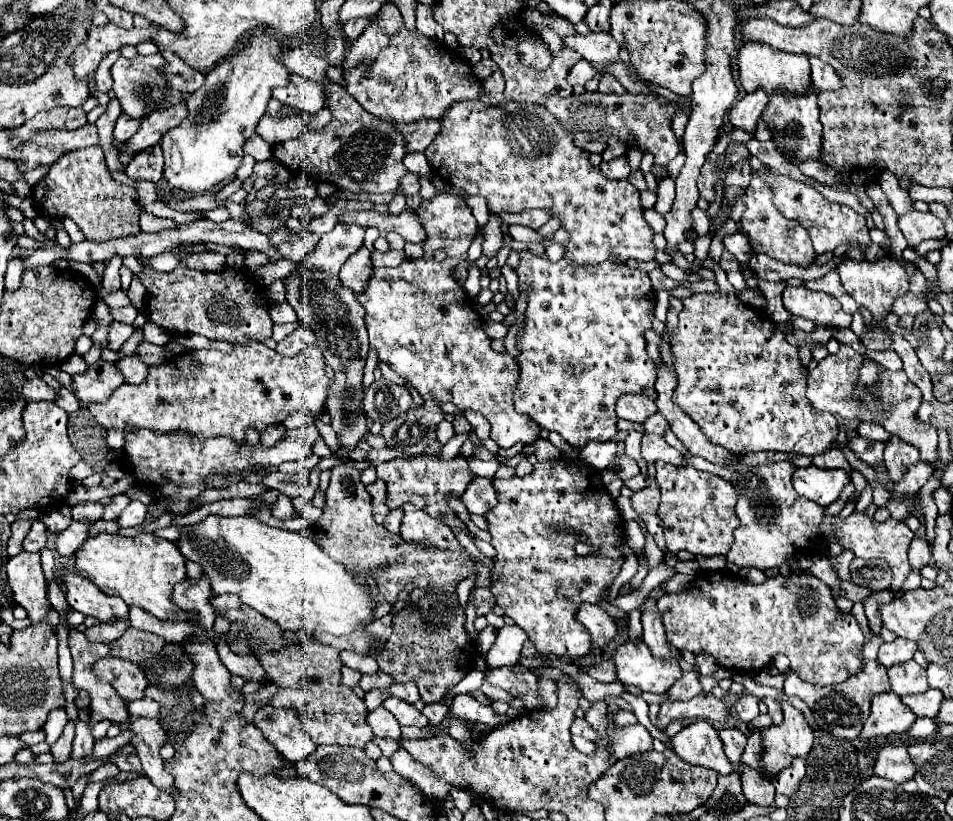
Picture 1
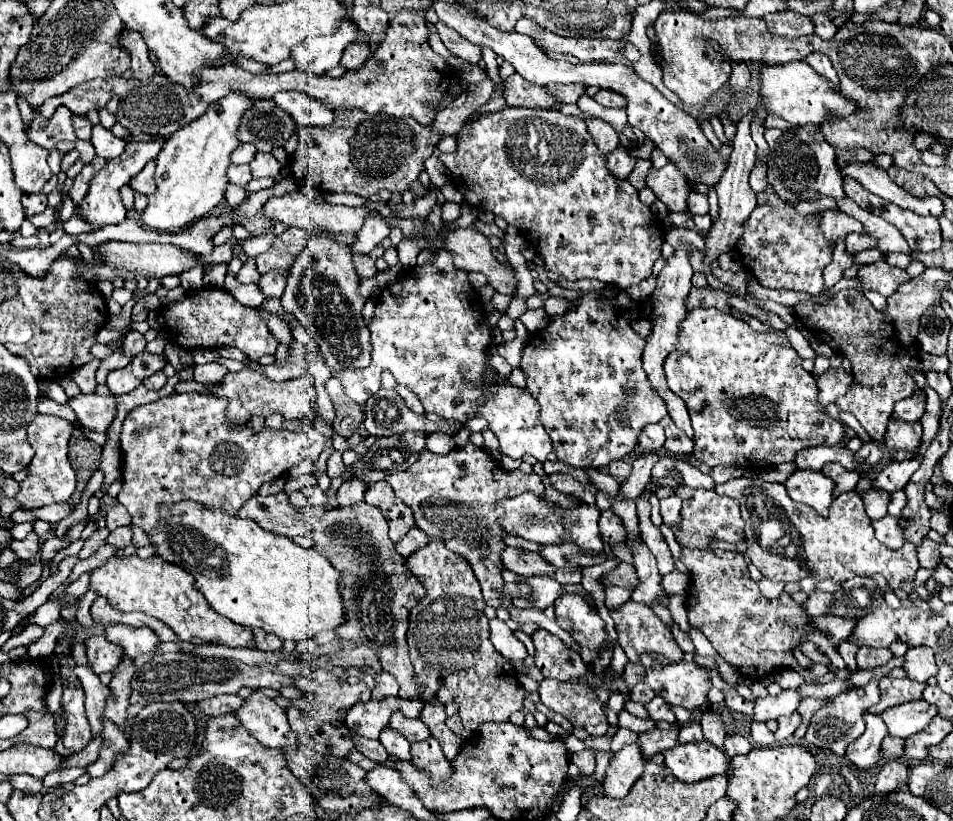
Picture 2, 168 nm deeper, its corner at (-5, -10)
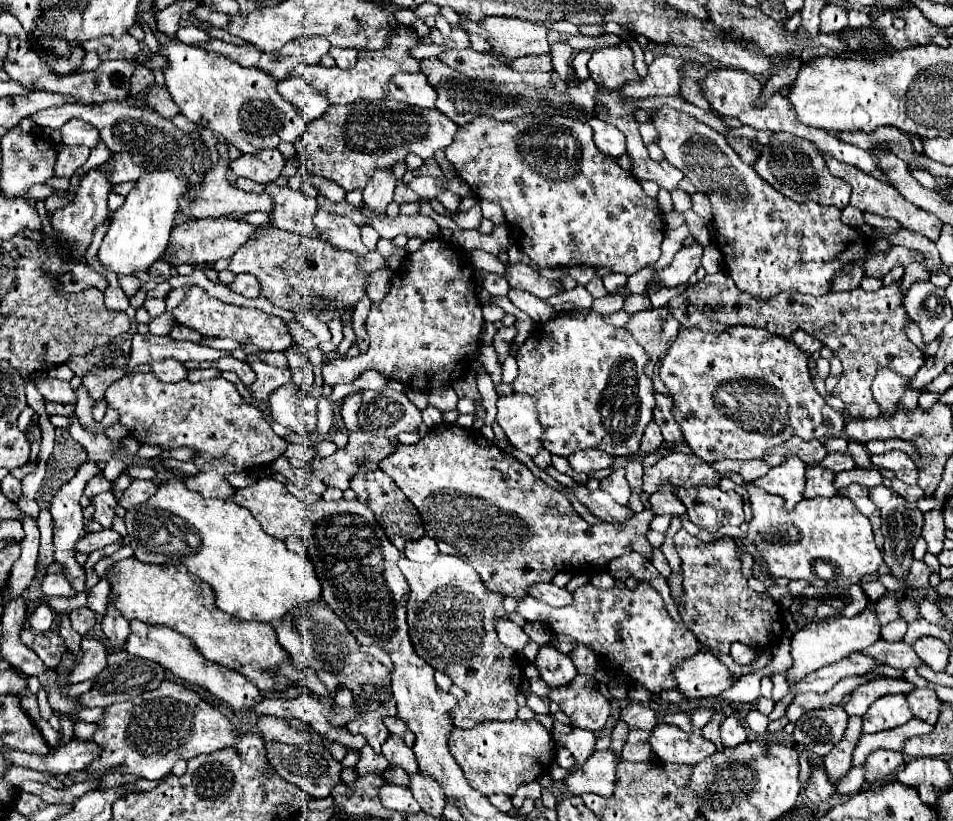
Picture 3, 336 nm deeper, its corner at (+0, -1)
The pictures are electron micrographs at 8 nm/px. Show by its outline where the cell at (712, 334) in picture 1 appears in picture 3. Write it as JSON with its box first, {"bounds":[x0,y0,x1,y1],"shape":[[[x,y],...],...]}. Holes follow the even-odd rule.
{"bounds":[661,327,845,463],"shape":[[[731,327],[721,335],[713,335],[713,333],[703,333],[701,329],[679,329],[679,337],[677,341],[669,347],[669,353],[665,355],[663,363],[661,363],[661,381],[665,383],[665,387],[671,393],[673,399],[673,417],[679,423],[679,429],[683,433],[683,439],[687,441],[687,445],[693,449],[693,453],[697,457],[701,457],[707,463],[715,463],[721,459],[761,459],[769,447],[781,445],[783,441],[787,441],[789,437],[797,435],[805,441],[809,439],[827,439],[827,437],[839,437],[843,435],[845,429],[845,419],[843,413],[831,409],[829,405],[825,405],[825,401],[821,399],[821,395],[817,393],[817,389],[811,383],[811,375],[809,375],[809,359],[807,355],[789,339],[779,337],[769,333],[767,329],[761,327]]]}

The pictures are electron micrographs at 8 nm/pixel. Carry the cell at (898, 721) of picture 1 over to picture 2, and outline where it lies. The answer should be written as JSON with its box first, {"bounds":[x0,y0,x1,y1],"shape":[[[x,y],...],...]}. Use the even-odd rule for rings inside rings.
{"bounds":[846,714,888,768],"shape":[[[864,714],[866,730],[864,734],[848,746],[846,756],[858,768],[872,768],[878,760],[882,760],[882,740],[888,736],[884,720],[878,714]]]}

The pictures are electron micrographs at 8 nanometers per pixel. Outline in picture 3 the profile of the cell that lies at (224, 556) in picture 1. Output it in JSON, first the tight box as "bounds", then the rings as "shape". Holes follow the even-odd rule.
{"bounds":[123,477,321,623],"shape":[[[175,477],[161,481],[157,493],[149,497],[143,505],[129,509],[123,519],[131,537],[129,545],[133,547],[133,557],[143,563],[173,561],[185,565],[189,573],[197,575],[201,581],[207,581],[213,587],[215,605],[241,621],[277,623],[297,603],[307,603],[321,597],[321,583],[315,577],[315,567],[307,557],[291,553],[287,551],[283,541],[271,539],[245,507],[239,507],[233,501],[205,499],[203,495],[187,489],[183,481]]]}

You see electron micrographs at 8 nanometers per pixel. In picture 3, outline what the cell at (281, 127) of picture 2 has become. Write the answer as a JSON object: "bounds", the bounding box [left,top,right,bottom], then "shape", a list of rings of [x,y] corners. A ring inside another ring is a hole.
{"bounds":[139,13,307,155],"shape":[[[139,13],[147,25],[153,29],[161,43],[161,51],[169,59],[165,71],[167,89],[177,103],[179,111],[195,125],[205,125],[217,135],[223,135],[241,153],[255,155],[263,149],[277,149],[279,143],[295,143],[307,131],[307,121],[301,117],[299,109],[285,101],[277,93],[277,81],[259,69],[241,67],[235,61],[227,61],[217,53],[207,53],[199,47],[185,45],[179,39],[169,39],[155,31],[155,13]]]}

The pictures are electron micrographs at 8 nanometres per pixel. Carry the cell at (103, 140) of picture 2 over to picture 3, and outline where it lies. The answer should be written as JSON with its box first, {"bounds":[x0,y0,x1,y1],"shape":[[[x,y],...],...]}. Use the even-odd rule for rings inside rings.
{"bounds":[61,118,101,147],"shape":[[[73,118],[61,127],[61,141],[66,145],[84,145],[96,147],[101,137],[97,129],[91,124]]]}

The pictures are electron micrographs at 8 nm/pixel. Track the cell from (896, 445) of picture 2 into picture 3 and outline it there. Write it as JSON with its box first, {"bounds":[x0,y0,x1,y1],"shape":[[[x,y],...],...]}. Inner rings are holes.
{"bounds":[871,367,921,413],"shape":[[[877,367],[871,389],[875,401],[881,405],[881,413],[893,413],[897,401],[901,401],[907,409],[915,409],[921,395],[917,389],[911,389],[911,379],[899,377],[899,373],[887,367]]]}

